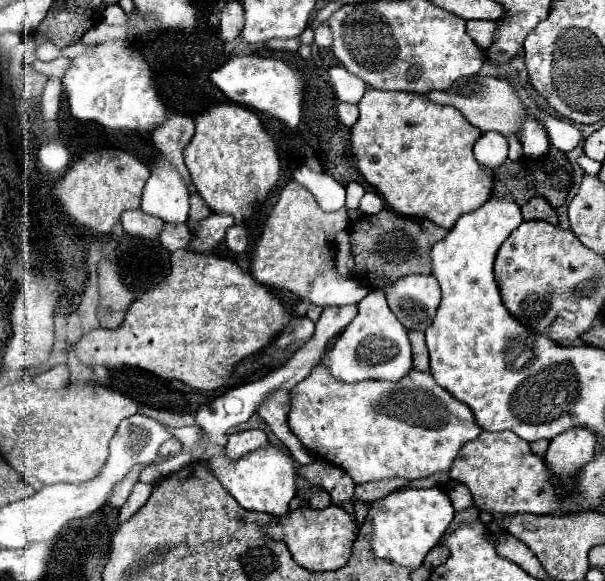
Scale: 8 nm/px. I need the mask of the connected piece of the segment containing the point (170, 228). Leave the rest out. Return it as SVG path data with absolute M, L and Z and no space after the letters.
M166 224L166 228L162 228L162 236L158 236L158 240L162 242L164 248L168 248L170 252L176 252L176 250L188 246L190 230L186 224Z

